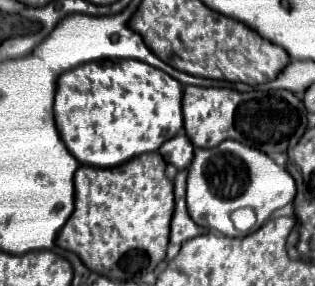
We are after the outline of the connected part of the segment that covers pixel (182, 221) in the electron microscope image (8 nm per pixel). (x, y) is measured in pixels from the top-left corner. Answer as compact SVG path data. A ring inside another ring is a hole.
M177 171L173 183L175 183L175 213L171 221L171 243L185 243L201 233L205 233L203 227L199 227L189 215L187 215L187 203L185 203L185 181L187 171Z

